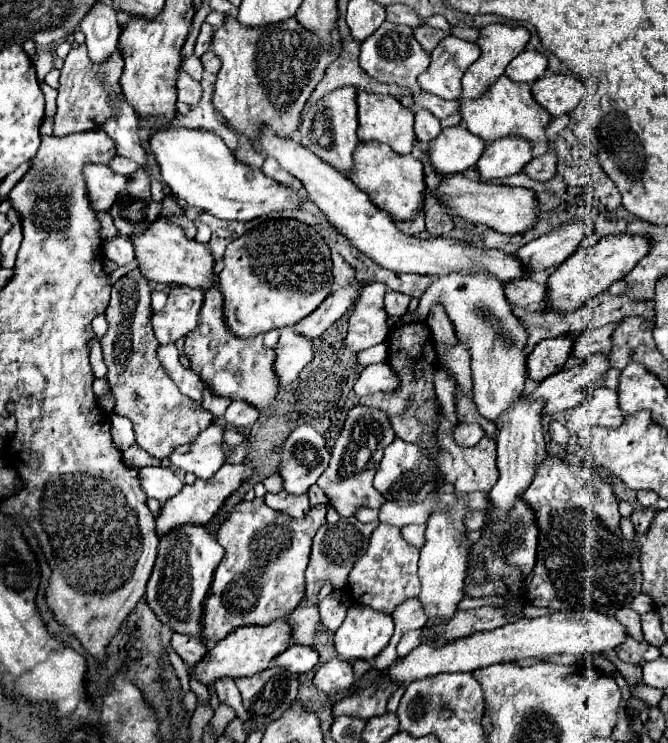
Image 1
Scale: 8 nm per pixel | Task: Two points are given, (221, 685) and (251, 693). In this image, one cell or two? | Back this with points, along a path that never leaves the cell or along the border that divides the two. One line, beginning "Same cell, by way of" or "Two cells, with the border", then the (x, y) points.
Two cells, with the border (235, 679), (236, 686), (238, 687), (238, 690), (241, 694), (241, 699), (244, 708), (246, 709), (246, 712), (248, 712), (249, 722)

